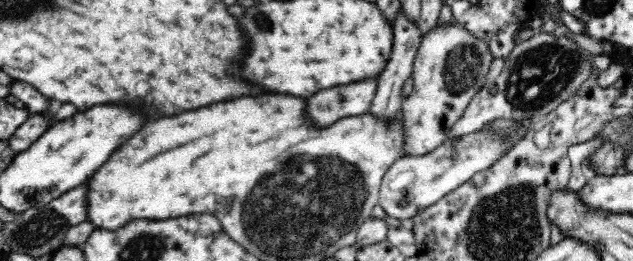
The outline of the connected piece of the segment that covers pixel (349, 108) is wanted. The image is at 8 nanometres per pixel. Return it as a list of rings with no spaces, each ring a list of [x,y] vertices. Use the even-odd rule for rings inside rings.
[[[366,79],[346,87],[318,91],[308,99],[308,113],[322,127],[332,125],[342,117],[368,114],[377,85],[377,79]]]

